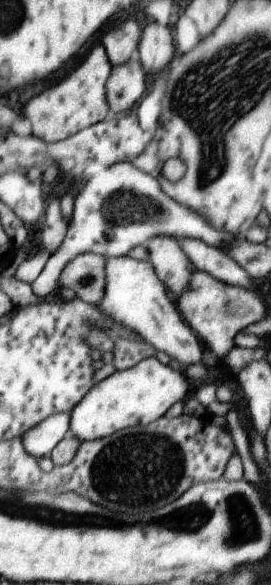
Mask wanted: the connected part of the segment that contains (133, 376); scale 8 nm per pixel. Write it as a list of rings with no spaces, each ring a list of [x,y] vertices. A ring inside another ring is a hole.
[[[147,358],[132,368],[116,370],[95,384],[72,410],[71,429],[84,442],[109,437],[136,425],[149,425],[162,418],[176,402],[184,402],[193,393],[194,385],[182,369],[174,370],[158,358]]]

